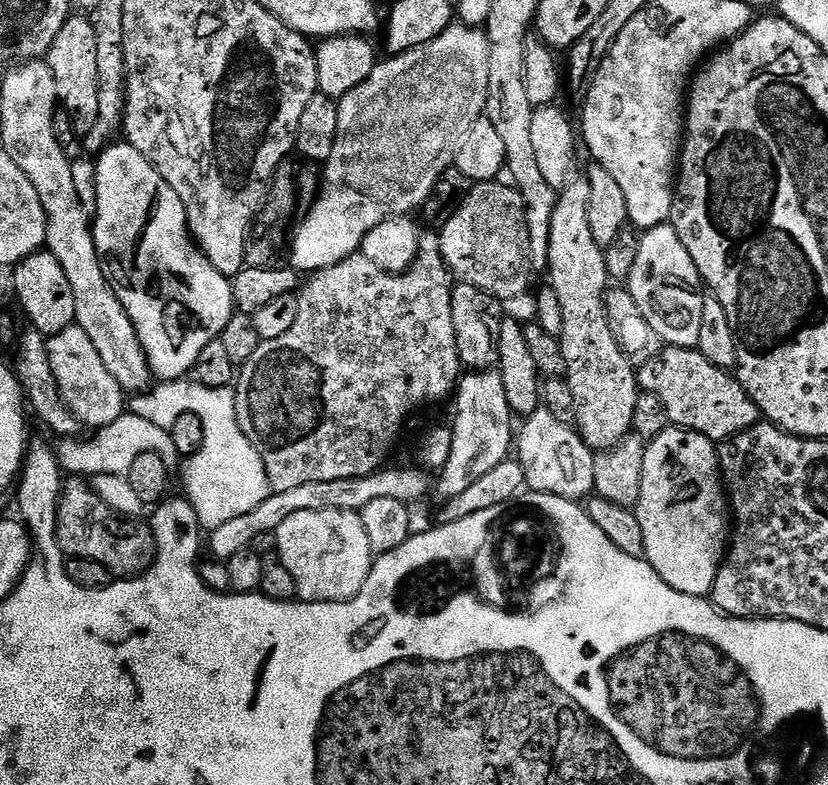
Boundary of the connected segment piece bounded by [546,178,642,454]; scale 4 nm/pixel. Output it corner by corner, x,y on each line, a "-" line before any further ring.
573,178
559,189
554,214
550,218
550,242
548,243
548,266
550,286
558,294
562,306
562,330
559,336
562,346
562,358
566,358
564,376
574,394
576,418
574,427
593,453
607,452
608,449
621,444
633,431
632,419
638,406
642,389
638,383
638,372
627,360
625,349
616,338
616,332
608,321
608,304
604,300
604,291
608,288
608,260
604,257
605,249
594,240
590,228
590,186
587,179

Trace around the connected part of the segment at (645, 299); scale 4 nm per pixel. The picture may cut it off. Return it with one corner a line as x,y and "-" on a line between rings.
671,223
649,228
641,236
644,237
636,248
632,269
628,272
627,295
652,327
652,336
655,339
665,340
665,345
674,348
696,350
699,346
706,295
700,271
694,266
686,246
682,246
680,235

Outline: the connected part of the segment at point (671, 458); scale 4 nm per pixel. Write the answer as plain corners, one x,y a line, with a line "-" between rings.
669,426
647,441
642,462
642,490
634,509
645,539
645,554
655,572
682,594
707,597
730,544
730,505
720,474
718,448
702,434

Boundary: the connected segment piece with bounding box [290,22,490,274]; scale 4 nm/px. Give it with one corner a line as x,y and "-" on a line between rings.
456,22
445,32
438,34
438,38
409,52
403,52
397,56
389,55
387,59
381,59
377,63
376,69
370,74
370,78
366,78
366,82
362,82
362,86
350,90
350,94
346,94
338,102
338,134
334,138
334,150
330,150
330,158
323,165
324,185
320,188
320,197
313,202
308,217
301,224
299,221
290,240
290,256
292,252
290,264
301,274
321,272
323,268
329,268
342,262
347,256
357,255
361,251
364,241
367,240
369,232
376,229
382,222
386,222
386,218
407,216
415,213
415,208
422,207
431,198
436,183
444,176
444,171
455,165
456,152
462,146
470,126
474,126
474,122
485,115
490,90
490,46
487,35
480,28
469,28
463,22

